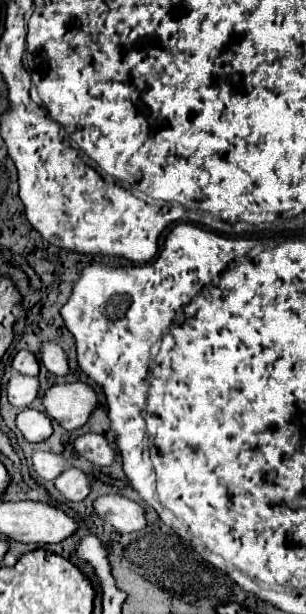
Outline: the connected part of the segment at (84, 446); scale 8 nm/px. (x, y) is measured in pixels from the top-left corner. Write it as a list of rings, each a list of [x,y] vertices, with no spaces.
[[[94,432],[76,438],[74,448],[82,458],[86,458],[86,460],[98,464],[98,466],[110,466],[116,460],[116,454],[118,454],[110,446],[110,442],[106,440],[104,434],[94,434]]]

